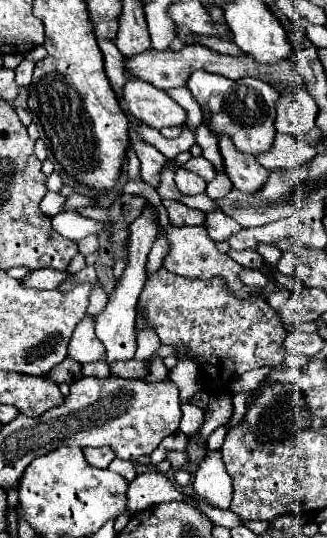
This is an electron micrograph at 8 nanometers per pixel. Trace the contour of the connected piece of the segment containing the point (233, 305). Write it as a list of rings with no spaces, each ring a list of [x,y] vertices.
[[[165,267],[149,273],[137,303],[135,331],[141,329],[155,329],[159,341],[175,349],[177,359],[191,357],[207,377],[209,365],[221,369],[225,381],[233,381],[251,369],[281,369],[285,361],[283,341],[287,333],[267,299],[257,295],[241,299],[227,289],[221,277],[189,279]]]

